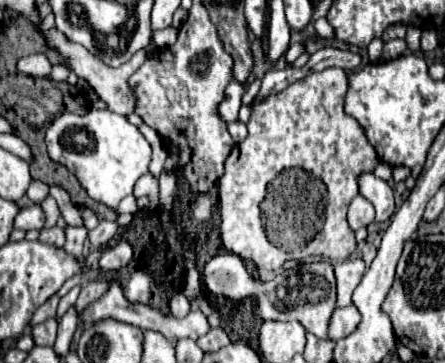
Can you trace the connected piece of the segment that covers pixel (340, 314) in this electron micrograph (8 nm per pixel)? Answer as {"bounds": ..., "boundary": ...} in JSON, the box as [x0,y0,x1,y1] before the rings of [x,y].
{"bounds":[328,306,358,342],"boundary":[[[346,306],[346,308],[336,308],[332,312],[330,318],[330,326],[328,326],[328,338],[338,342],[340,338],[346,338],[348,334],[354,332],[354,328],[358,326],[358,310],[354,306]]]}

